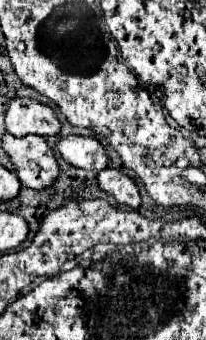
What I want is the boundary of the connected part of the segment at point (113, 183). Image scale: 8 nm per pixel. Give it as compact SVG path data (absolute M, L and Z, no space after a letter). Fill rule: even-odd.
M105 168L105 170L99 172L97 180L99 180L101 190L111 194L119 204L127 204L133 210L137 210L141 206L139 188L127 174L123 174L115 168Z

